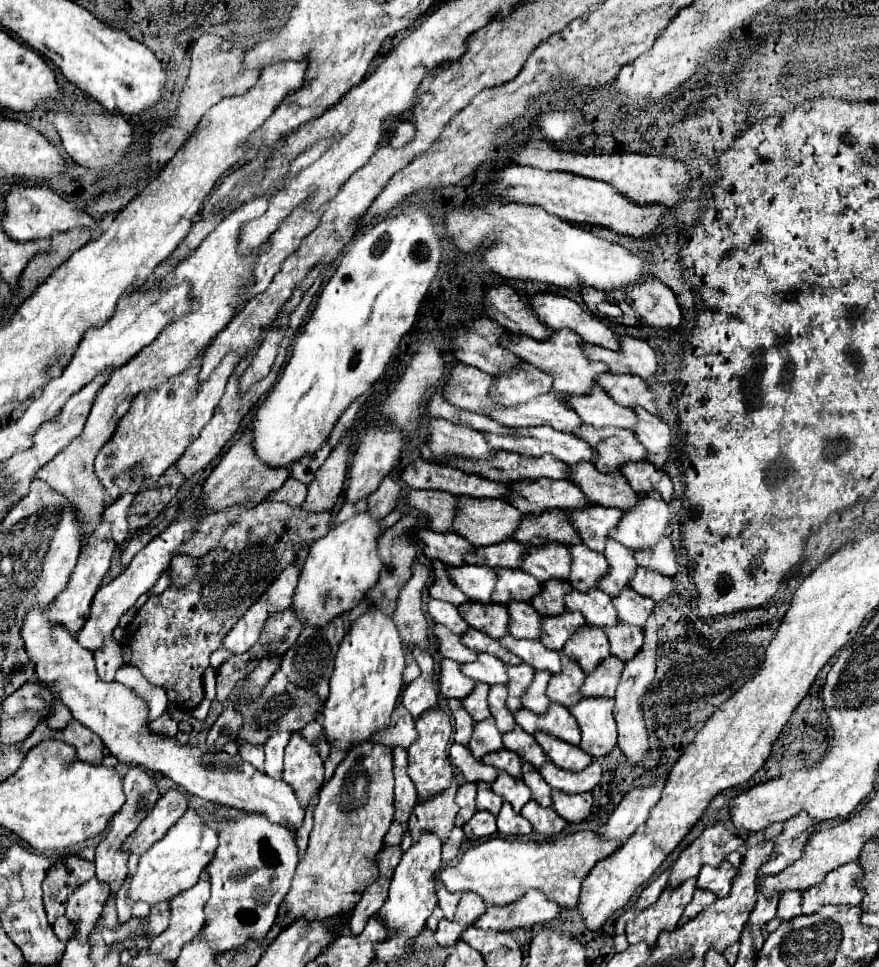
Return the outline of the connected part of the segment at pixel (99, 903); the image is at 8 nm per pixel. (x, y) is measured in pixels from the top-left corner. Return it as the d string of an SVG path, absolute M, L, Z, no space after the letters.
M95 877L69 895L65 917L71 923L75 923L75 935L81 941L87 941L91 929L95 927L103 911L103 905L107 903L107 897L109 897L107 885L99 883Z

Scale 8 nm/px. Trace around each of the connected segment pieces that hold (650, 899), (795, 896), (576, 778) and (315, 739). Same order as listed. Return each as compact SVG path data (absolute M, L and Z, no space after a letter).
M665 871L665 873L661 873L655 881L651 881L643 891L641 891L641 895L639 895L639 899L635 901L635 905L631 907L633 911L641 911L641 909L647 909L649 905L653 905L657 899L659 899L659 895L661 895L661 891L665 889L665 885L667 885L667 879L669 879L669 871Z
M789 891L779 899L779 907L777 907L777 917L781 921L789 921L791 917L801 915L801 893L797 891Z
M549 759L545 761L545 765L541 765L539 773L543 775L543 779L553 787L553 789L561 789L565 793L585 793L591 791L599 779L601 779L601 765L599 763L591 763L589 767L585 767L583 771L571 773L571 771L563 771L557 769Z
M313 720L299 732L309 742L317 744L317 747L320 747L319 753L323 760L328 758L330 754L330 745L323 736L322 726L319 721Z

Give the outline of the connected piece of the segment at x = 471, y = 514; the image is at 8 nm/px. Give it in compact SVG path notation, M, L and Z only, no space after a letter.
M457 497L457 517L453 531L471 545L483 547L507 541L521 521L521 511L505 501L477 501L477 497Z

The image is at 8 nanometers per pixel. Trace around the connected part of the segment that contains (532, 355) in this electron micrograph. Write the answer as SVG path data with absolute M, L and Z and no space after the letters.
M569 329L553 331L549 341L535 341L525 335L513 335L513 341L509 341L509 349L517 353L517 357L525 357L527 363L535 365L543 373L549 373L553 377L553 389L557 393L585 393L593 383L595 377L603 371L607 371L607 365L593 363L583 355L583 349L579 347L581 337Z

